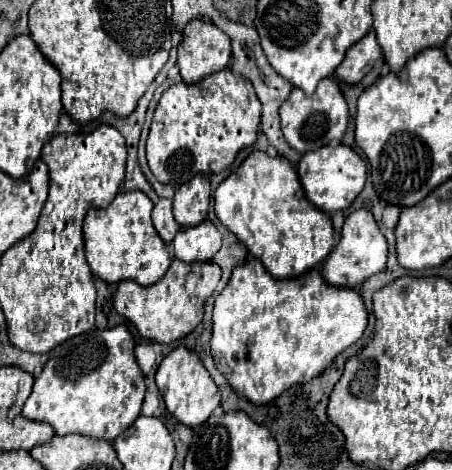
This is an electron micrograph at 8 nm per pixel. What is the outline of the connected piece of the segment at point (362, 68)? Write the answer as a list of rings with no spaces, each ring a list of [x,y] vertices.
[[[370,30],[362,40],[358,40],[346,50],[344,60],[336,68],[336,74],[348,84],[358,84],[372,70],[374,62],[380,56],[382,56],[382,48],[376,42],[374,30]]]

